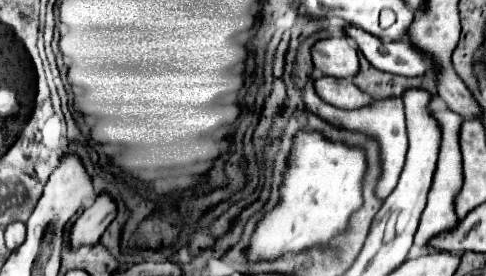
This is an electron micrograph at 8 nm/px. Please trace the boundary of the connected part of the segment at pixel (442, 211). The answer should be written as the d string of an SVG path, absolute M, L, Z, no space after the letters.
M442 101L432 105L432 117L436 119L442 139L440 139L440 153L438 153L438 161L436 161L436 171L434 171L434 179L432 179L432 187L428 193L428 203L420 215L420 225L416 231L416 247L426 251L426 243L438 235L438 231L450 229L454 227L454 223L458 223L458 217L454 215L454 195L458 193L458 187L462 187L462 163L460 163L460 151L458 151L458 127L462 123L462 117L454 111L450 111Z

